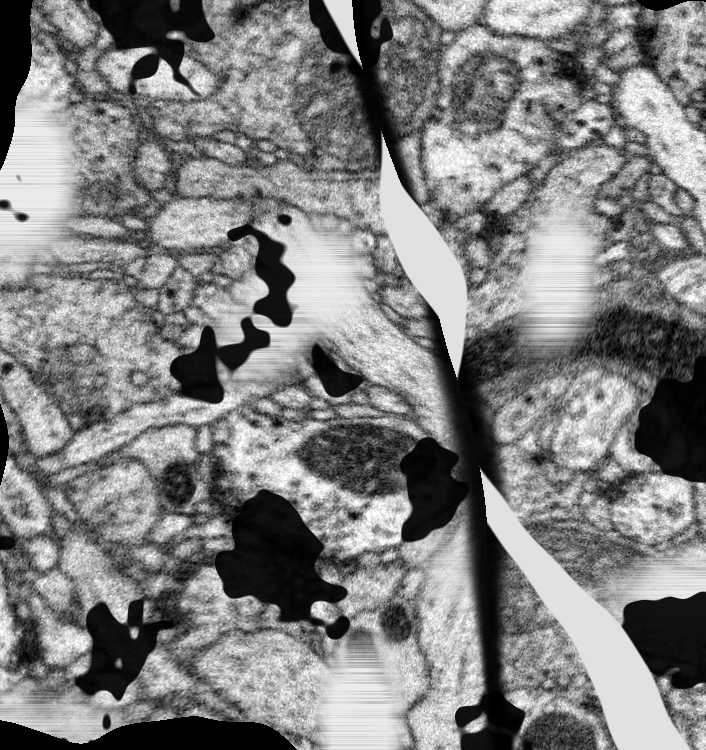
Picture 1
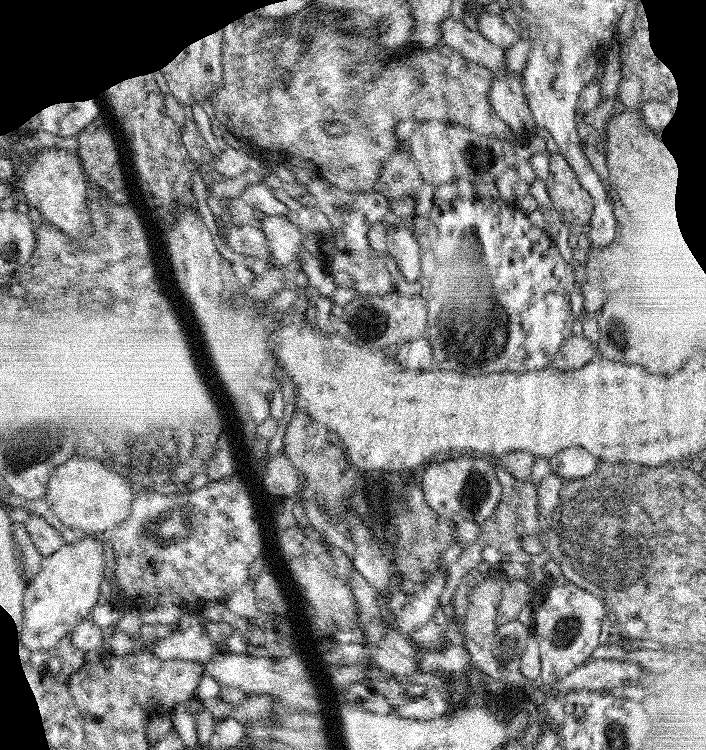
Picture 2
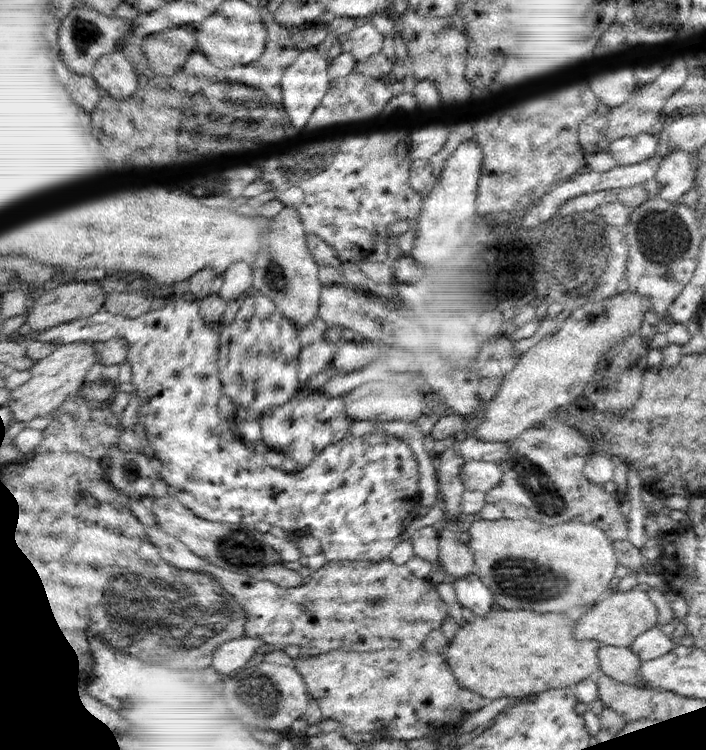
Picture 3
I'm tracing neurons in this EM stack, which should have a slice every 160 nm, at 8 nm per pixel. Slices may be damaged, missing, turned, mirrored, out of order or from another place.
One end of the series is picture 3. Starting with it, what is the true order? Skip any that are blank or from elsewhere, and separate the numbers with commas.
3, 1, 2

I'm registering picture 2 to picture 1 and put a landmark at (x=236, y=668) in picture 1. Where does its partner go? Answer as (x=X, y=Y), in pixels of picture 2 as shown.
(x=655, y=172)

